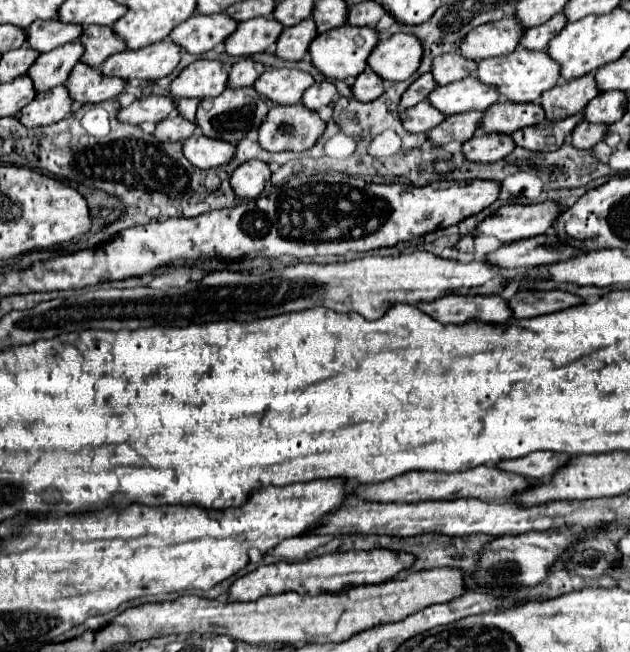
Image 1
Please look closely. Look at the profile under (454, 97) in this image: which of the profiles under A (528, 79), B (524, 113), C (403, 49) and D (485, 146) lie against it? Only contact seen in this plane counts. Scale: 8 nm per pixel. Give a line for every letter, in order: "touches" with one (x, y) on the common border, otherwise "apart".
A: touches (490, 84)
B: touches (491, 105)
C: apart
D: apart

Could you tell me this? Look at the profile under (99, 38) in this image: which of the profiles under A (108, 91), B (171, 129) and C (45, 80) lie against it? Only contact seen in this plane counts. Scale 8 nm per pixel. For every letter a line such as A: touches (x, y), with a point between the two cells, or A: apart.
A: touches (89, 65)
B: apart
C: touches (84, 49)

